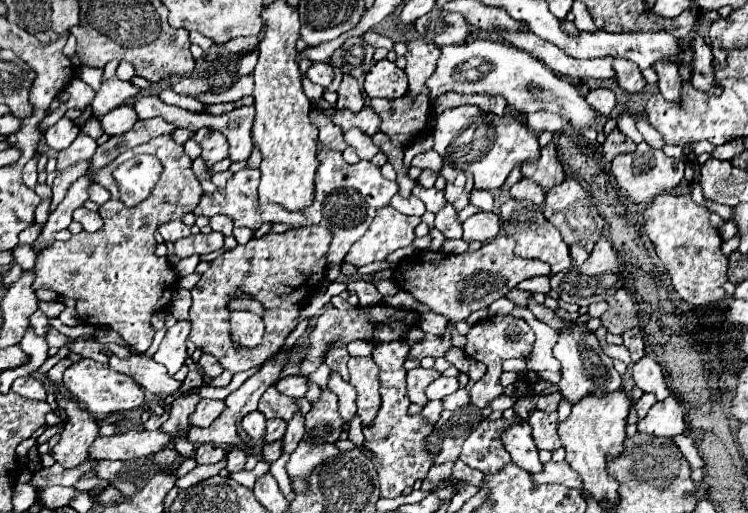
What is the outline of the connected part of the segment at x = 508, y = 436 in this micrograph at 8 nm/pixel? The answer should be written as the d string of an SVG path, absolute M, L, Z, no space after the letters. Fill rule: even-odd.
M527 422L511 424L499 438L501 438L505 450L511 454L511 460L515 466L527 470L529 474L543 470L543 464L539 462L539 454L533 444L531 430L529 430Z

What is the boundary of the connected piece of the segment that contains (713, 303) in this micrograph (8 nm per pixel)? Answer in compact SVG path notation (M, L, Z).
M661 194L645 208L643 220L643 228L679 298L697 310L719 308L725 298L723 284L727 282L729 258L721 252L723 240L709 222L709 210L695 204L689 194Z

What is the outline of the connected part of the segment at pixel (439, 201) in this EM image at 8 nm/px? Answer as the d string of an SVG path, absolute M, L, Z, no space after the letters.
M417 184L417 186L413 188L413 196L417 196L419 200L423 200L423 204L427 206L429 212L437 212L437 210L443 208L443 204L445 204L443 192L437 190L437 188L421 188L421 184Z

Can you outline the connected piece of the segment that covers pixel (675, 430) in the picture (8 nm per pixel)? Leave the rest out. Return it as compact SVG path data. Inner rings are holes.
M673 396L665 398L663 402L655 402L647 416L637 422L639 432L651 436L677 436L685 430L685 416L683 408L677 404Z

